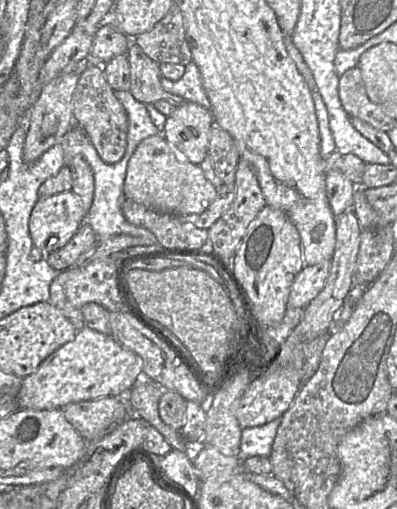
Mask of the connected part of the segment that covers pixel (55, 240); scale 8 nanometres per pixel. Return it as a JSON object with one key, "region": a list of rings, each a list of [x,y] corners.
{"region":[[[71,190],[38,199],[29,219],[29,233],[33,245],[42,251],[43,259],[47,260],[51,253],[70,241],[84,222],[85,212],[80,200]]]}

